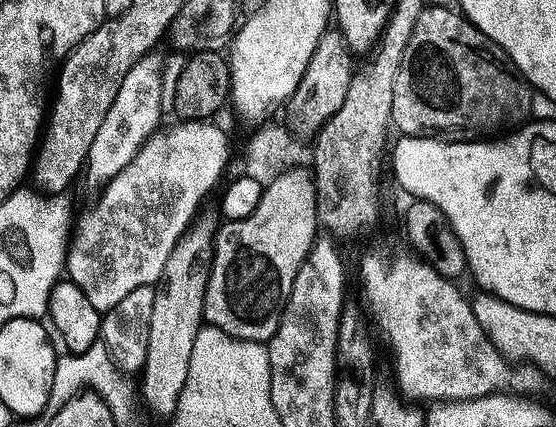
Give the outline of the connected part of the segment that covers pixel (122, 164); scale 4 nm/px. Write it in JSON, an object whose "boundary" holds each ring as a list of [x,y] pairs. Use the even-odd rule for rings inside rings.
{"boundary":[[[151,53],[130,70],[128,77],[124,77],[124,85],[120,85],[120,93],[104,125],[100,125],[100,133],[96,133],[96,141],[90,150],[90,158],[84,169],[88,190],[101,192],[115,177],[124,173],[128,165],[132,165],[142,146],[158,134],[163,126],[162,103],[164,104],[166,70],[167,60],[161,59],[158,53]]]}

